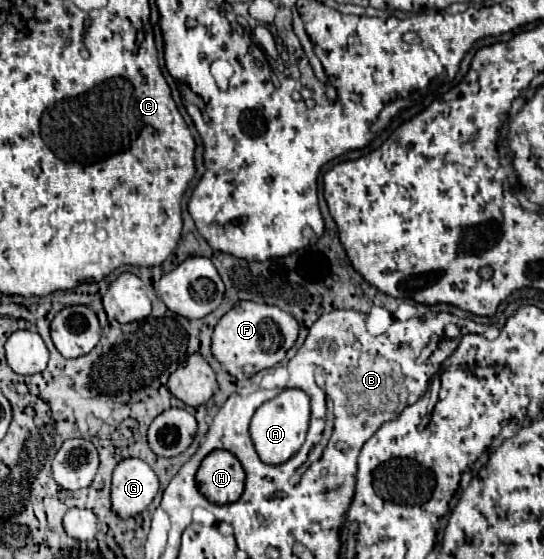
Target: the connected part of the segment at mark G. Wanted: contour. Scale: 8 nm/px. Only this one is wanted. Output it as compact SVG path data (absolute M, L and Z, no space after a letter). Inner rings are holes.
M140 458L122 460L112 474L112 510L120 518L140 514L158 492L158 476Z

